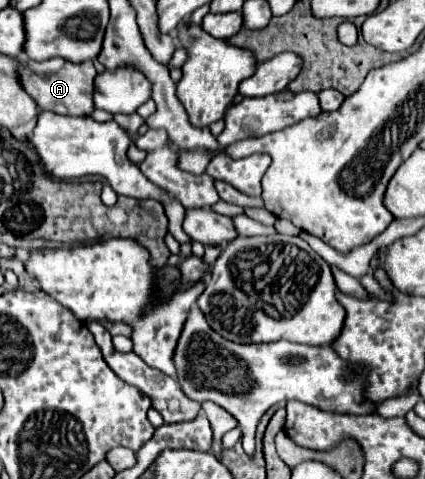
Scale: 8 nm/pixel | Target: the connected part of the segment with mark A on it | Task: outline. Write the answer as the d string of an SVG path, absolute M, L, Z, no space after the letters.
M21 60L19 66L19 82L23 90L35 100L39 110L51 110L55 114L65 116L89 116L93 112L93 80L97 76L97 70L93 62L87 64L67 64L67 60Z

